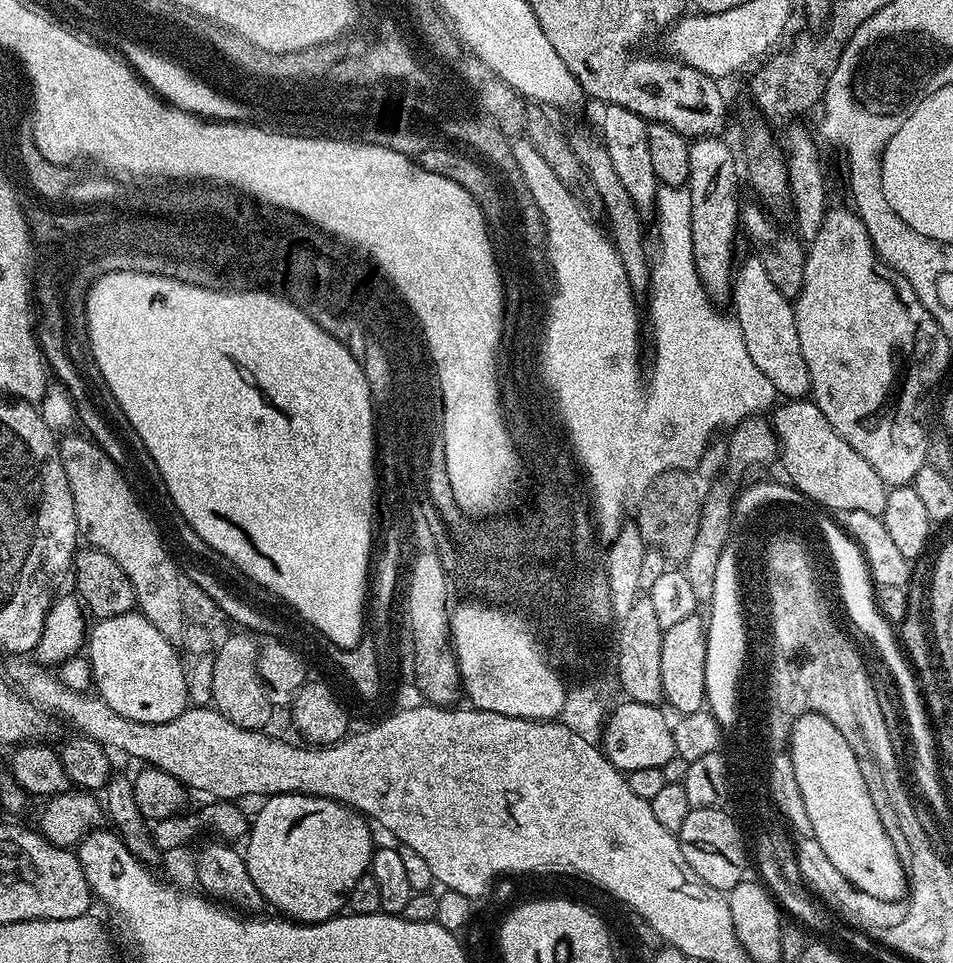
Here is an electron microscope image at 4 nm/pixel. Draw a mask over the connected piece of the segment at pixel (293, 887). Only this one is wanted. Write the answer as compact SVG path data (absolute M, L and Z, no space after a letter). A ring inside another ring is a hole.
M301 792L269 796L261 804L264 805L257 810L256 821L251 821L247 831L248 849L243 849L242 855L246 870L250 870L250 878L254 878L254 886L258 886L265 905L273 904L281 917L294 920L297 924L320 924L323 920L341 915L355 884L369 871L374 851L373 825L347 804Z

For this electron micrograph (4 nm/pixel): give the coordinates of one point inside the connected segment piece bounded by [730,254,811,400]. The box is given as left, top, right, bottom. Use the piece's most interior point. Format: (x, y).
(767, 318)

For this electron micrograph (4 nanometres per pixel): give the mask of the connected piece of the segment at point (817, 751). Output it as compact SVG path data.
M806 712L792 725L790 753L793 758L794 776L798 780L799 789L802 790L802 799L809 814L810 836L816 839L817 846L824 851L823 859L832 864L858 890L882 900L903 901L909 891L909 878L904 864L895 852L894 844L887 837L886 830L882 828L882 821L874 810L874 803L870 800L870 793L866 790L861 771L858 770L857 759L850 750L850 742L846 742L846 738L842 738L842 734L838 734L836 727L826 718L822 718L817 712Z

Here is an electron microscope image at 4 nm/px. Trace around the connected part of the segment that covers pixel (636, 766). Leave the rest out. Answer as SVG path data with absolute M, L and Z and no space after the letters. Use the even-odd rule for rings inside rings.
M625 699L624 704L607 717L603 725L602 751L611 764L627 774L634 770L661 768L677 756L670 720L664 717L665 709L654 704L643 704ZM664 711L664 712L663 712Z

